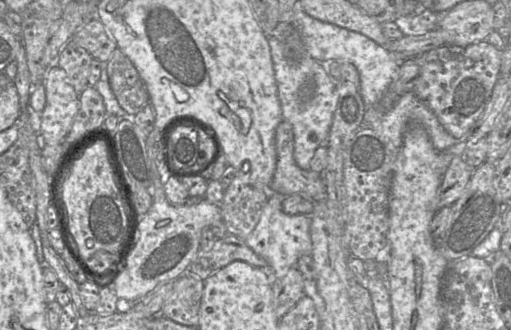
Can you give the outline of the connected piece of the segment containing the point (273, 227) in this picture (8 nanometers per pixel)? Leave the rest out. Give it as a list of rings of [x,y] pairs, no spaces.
[[[269,193],[257,225],[245,239],[247,246],[267,262],[275,278],[285,276],[290,268],[297,265],[297,261],[302,255],[312,252],[311,218],[308,215],[288,215],[284,213],[282,202],[285,197],[280,193]]]

